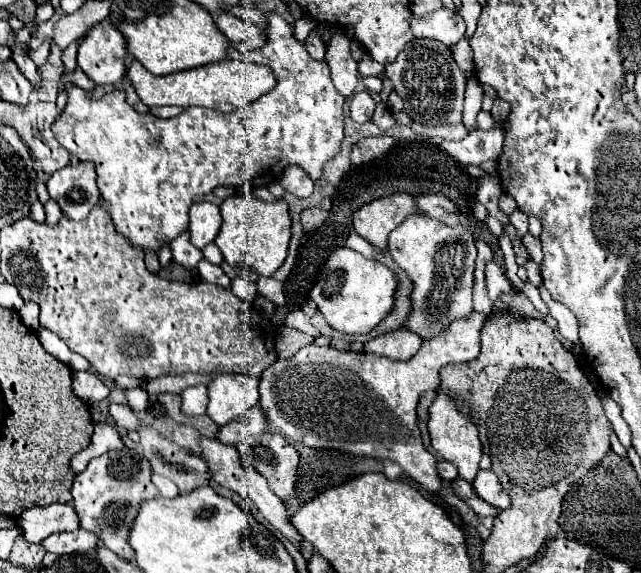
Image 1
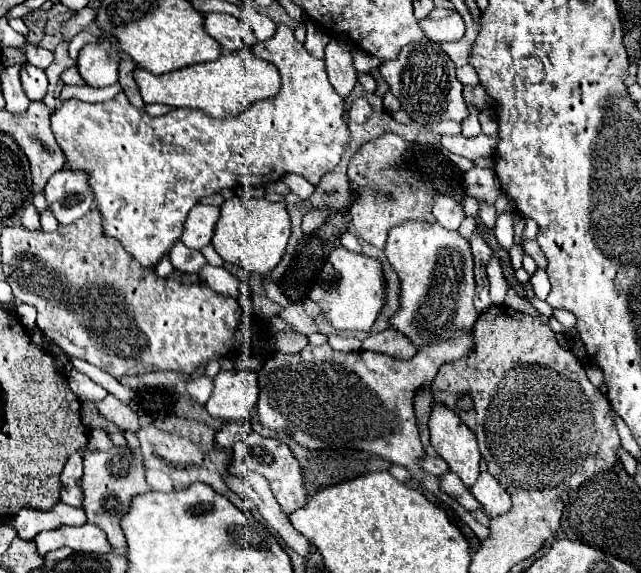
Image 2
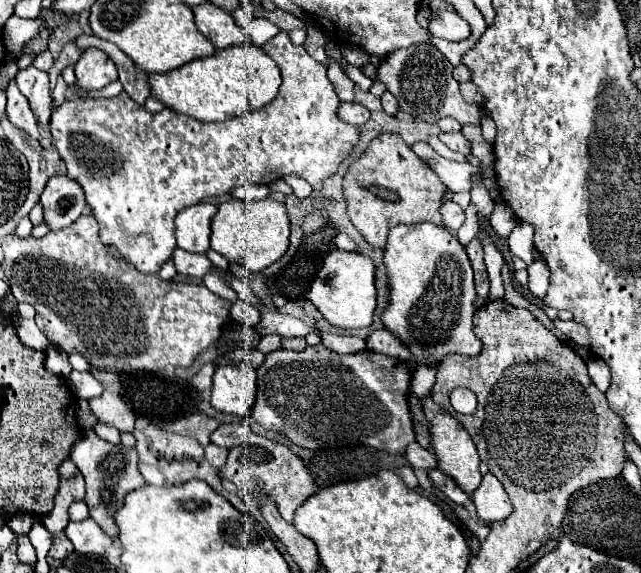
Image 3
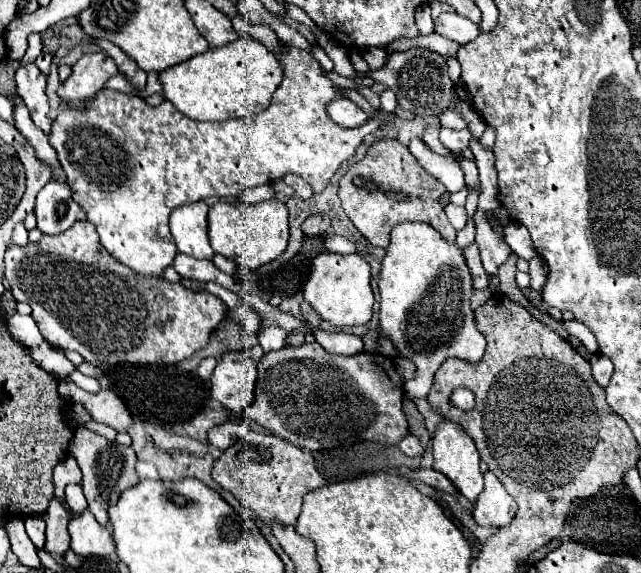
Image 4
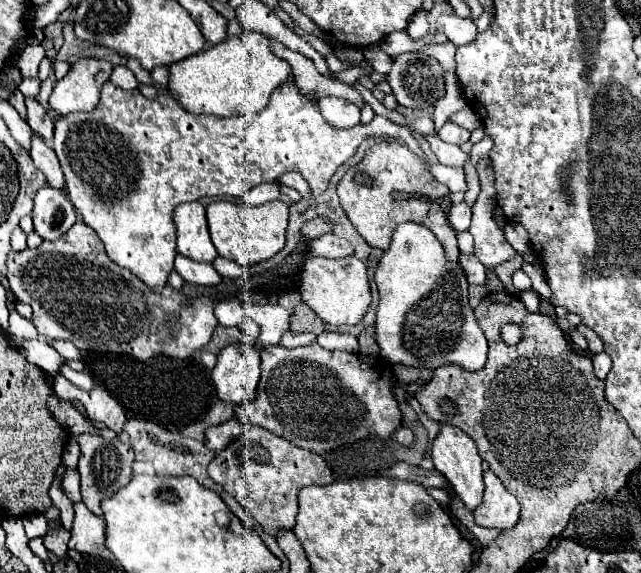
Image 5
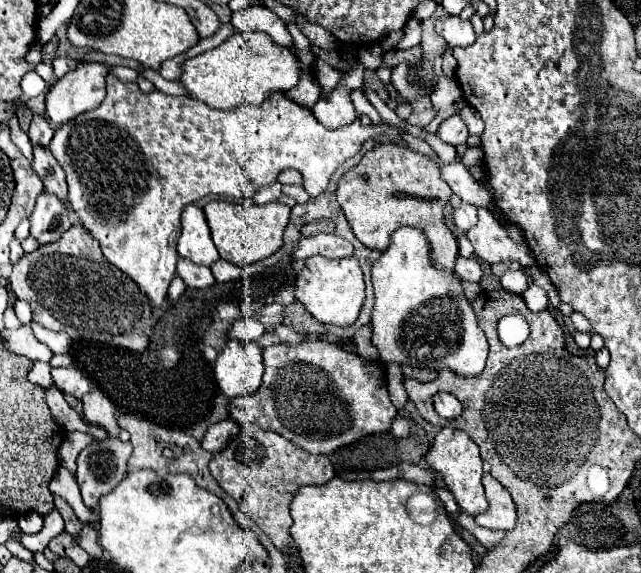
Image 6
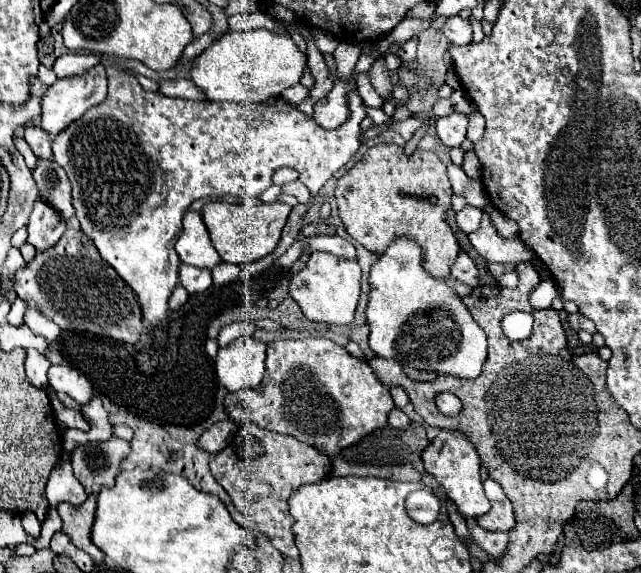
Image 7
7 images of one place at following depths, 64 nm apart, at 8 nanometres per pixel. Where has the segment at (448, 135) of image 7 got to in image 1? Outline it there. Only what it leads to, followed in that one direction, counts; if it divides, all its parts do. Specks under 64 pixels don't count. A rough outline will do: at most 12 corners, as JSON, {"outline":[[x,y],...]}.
{"outline":[[502,126],[474,130],[464,140],[442,142],[460,164],[480,166],[498,158]]}

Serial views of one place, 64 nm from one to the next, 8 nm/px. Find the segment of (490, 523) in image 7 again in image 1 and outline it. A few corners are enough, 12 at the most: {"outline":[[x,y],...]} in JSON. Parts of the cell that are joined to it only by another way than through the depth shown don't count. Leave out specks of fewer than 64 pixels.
{"outline":[[480,470],[472,482],[476,494],[492,506],[510,506],[498,476]]}

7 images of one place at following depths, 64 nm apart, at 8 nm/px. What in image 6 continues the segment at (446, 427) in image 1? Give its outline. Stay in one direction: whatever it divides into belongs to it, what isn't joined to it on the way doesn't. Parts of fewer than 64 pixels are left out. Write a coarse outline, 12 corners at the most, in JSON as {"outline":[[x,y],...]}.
{"outline":[[442,428],[428,464],[460,510],[488,508],[482,458],[468,434]]}

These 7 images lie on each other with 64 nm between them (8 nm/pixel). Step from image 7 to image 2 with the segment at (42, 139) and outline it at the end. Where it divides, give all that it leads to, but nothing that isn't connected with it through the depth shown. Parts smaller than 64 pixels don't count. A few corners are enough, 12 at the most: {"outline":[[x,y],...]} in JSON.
{"outline":[[24,62],[20,68],[30,100],[42,100],[48,80],[44,70]]}

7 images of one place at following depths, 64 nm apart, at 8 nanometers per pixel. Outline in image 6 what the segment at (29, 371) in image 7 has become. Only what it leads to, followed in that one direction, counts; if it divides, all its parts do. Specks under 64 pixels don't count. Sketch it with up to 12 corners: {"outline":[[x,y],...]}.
{"outline":[[34,362],[28,374],[33,384],[44,389],[54,386],[51,366]]}

